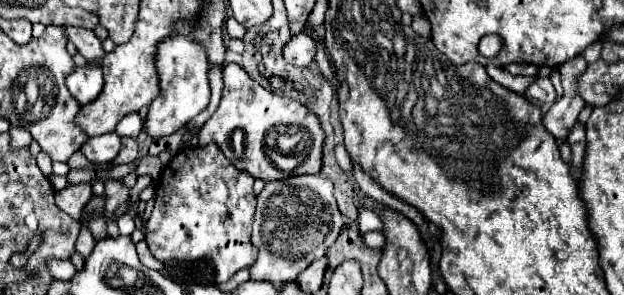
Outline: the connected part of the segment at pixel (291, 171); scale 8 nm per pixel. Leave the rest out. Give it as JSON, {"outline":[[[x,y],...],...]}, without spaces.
{"outline":[[[233,62],[223,66],[221,104],[199,132],[199,146],[205,146],[209,142],[215,142],[237,170],[249,172],[253,178],[261,178],[265,182],[285,180],[299,174],[319,174],[321,170],[323,130],[319,126],[317,116],[311,110],[307,110],[303,104],[265,90],[257,82],[253,82],[239,64],[233,64]]]}

